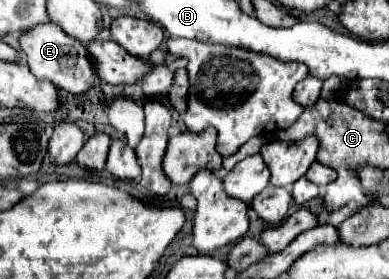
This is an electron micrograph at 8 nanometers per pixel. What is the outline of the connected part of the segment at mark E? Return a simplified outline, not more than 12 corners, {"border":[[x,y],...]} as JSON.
{"border":[[55,23],[21,35],[41,81],[73,95],[99,79],[85,45]]}

